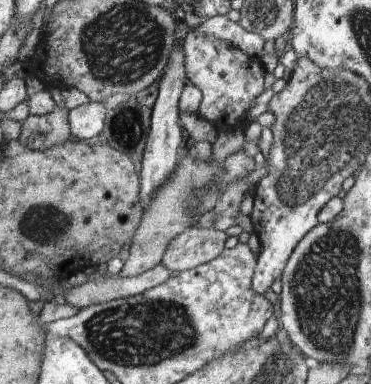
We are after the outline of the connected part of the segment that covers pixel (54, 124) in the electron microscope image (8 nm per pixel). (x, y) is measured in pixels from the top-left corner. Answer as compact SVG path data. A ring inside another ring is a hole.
M58 106L50 115L31 115L22 123L17 140L29 149L40 151L63 144L73 138L68 115L68 111Z

